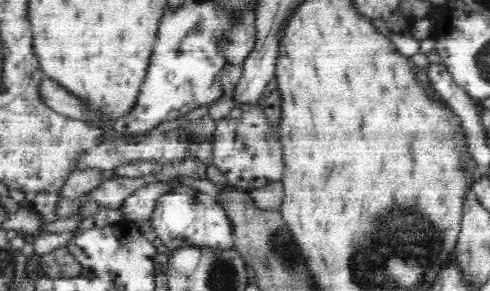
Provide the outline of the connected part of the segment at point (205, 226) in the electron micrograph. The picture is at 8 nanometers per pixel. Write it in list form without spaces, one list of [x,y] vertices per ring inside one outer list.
[[[176,185],[168,194],[160,196],[149,222],[167,252],[187,245],[210,246],[219,250],[234,249],[233,231],[221,204],[217,203],[215,197],[187,186]]]

